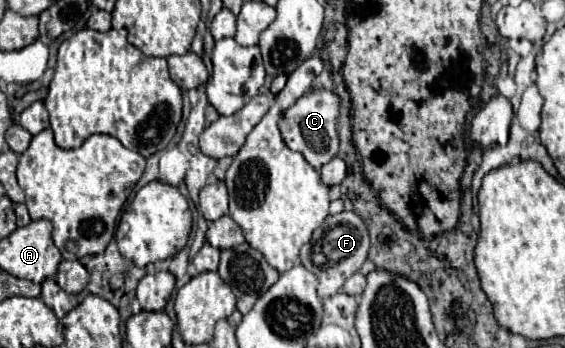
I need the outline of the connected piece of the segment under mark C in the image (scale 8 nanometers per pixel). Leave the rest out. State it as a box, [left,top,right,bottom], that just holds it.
[278,89,340,171]

